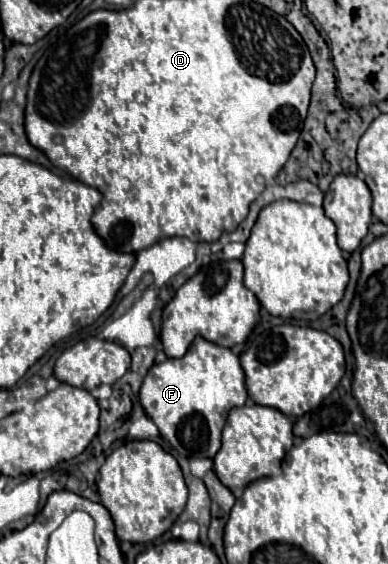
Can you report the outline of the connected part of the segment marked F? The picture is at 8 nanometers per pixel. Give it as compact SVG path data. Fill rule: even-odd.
M196 337L180 359L166 359L150 369L140 389L140 403L160 435L174 451L186 457L212 459L220 449L220 433L230 409L242 407L248 393L238 355L230 349Z

